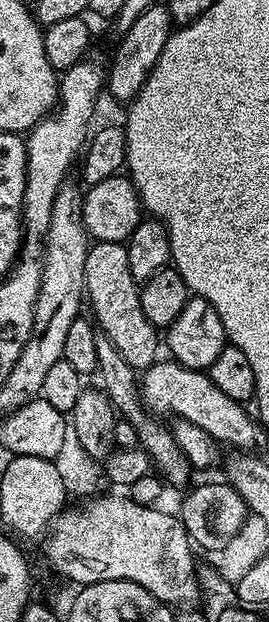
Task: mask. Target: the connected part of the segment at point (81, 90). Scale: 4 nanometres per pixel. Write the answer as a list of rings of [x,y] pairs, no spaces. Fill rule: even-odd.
[[[85,59],[74,63],[74,67],[63,70],[58,81],[58,100],[56,108],[41,119],[26,134],[26,191],[24,192],[24,211],[22,214],[22,233],[25,238],[43,239],[50,227],[50,211],[54,211],[54,199],[60,186],[69,180],[68,172],[77,164],[86,145],[84,128],[92,121],[92,108],[96,96],[106,85],[106,69],[102,64]]]

